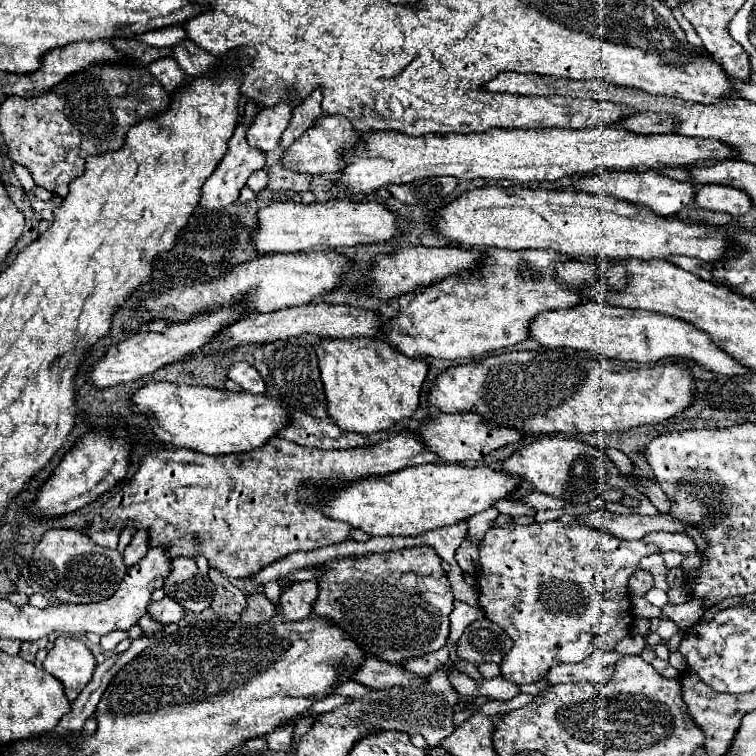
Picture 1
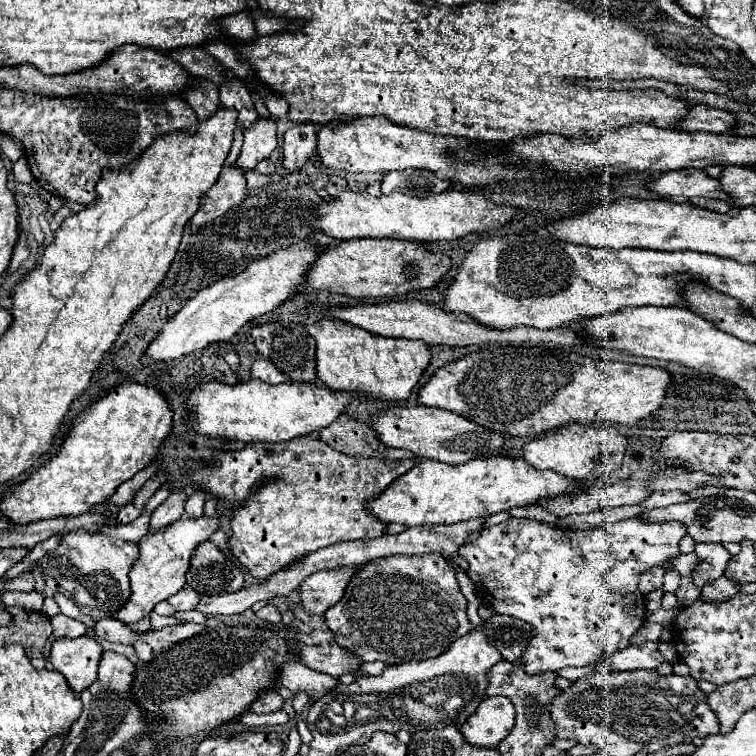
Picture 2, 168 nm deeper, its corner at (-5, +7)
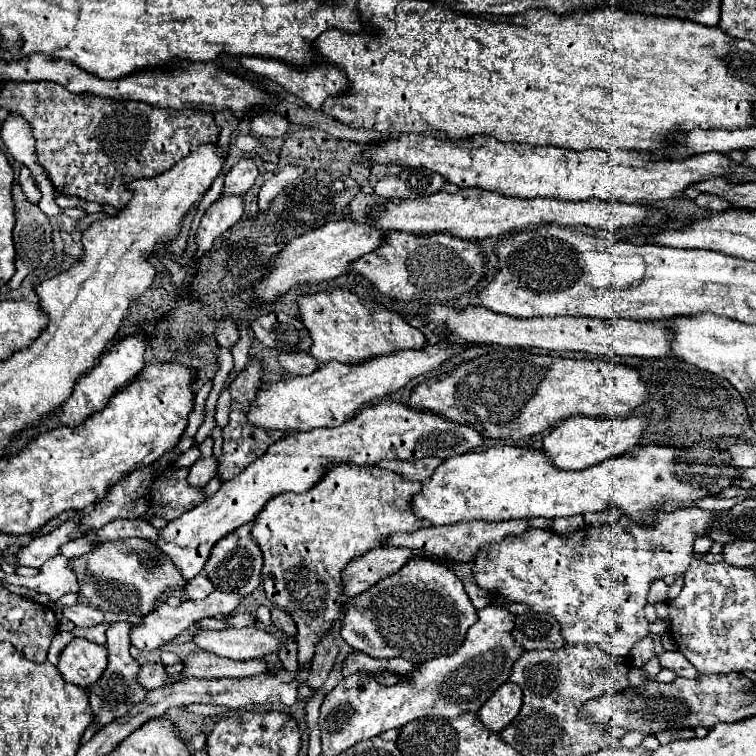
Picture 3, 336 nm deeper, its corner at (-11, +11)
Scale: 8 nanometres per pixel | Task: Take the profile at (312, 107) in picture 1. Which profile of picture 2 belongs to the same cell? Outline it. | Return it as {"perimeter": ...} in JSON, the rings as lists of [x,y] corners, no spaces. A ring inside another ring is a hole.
{"perimeter":[[[300,123],[284,133],[284,167],[298,171],[316,151],[316,123]]]}

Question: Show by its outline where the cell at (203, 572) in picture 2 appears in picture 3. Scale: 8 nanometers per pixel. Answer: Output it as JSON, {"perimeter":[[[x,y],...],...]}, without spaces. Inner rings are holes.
{"perimeter":[[[246,523],[242,527],[238,527],[236,531],[232,531],[230,535],[222,537],[212,553],[210,553],[210,561],[204,567],[204,573],[212,579],[212,583],[216,585],[216,589],[224,591],[224,593],[238,593],[242,597],[248,597],[256,591],[256,587],[260,585],[262,577],[262,551],[258,547],[258,543],[252,539],[250,531],[252,531],[252,523]]]}

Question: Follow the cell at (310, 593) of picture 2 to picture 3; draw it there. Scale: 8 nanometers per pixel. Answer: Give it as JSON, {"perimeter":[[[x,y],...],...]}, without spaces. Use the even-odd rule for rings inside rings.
{"perimeter":[[[384,545],[378,549],[368,551],[364,557],[354,559],[342,573],[342,583],[346,589],[348,597],[356,597],[364,591],[368,591],[372,585],[376,585],[380,579],[394,575],[400,571],[400,567],[412,559],[412,557],[430,557],[434,561],[442,561],[446,565],[460,565],[454,559],[438,559],[432,557],[420,549],[408,549],[408,547],[392,547],[392,545]]]}

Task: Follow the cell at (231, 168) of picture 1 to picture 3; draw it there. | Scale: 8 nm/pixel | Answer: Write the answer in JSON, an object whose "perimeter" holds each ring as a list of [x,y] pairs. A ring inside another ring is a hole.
{"perimeter":[[[220,197],[206,209],[206,213],[200,219],[200,227],[196,231],[196,247],[198,247],[194,253],[196,259],[200,259],[206,251],[210,251],[214,241],[236,221],[240,221],[244,211],[242,201],[244,201],[242,197]]]}

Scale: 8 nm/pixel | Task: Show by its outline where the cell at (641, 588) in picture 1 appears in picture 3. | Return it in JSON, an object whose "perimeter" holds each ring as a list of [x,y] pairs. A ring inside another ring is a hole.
{"perimeter":[[[656,579],[652,585],[650,585],[650,593],[648,593],[648,603],[662,603],[666,601],[666,593],[668,593],[668,585],[662,581],[662,579]]]}

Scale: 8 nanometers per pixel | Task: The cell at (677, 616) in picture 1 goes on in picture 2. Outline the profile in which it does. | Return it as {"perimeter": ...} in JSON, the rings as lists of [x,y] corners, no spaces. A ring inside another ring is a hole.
{"perimeter":[[[720,577],[716,581],[710,581],[708,585],[702,587],[700,599],[706,603],[718,603],[718,601],[726,601],[728,597],[734,597],[738,593],[738,585],[734,585],[728,577]]]}

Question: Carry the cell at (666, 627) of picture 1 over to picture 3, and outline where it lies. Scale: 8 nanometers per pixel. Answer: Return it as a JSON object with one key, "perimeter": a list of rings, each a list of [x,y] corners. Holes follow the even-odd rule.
{"perimeter":[[[644,637],[642,641],[638,641],[634,645],[634,649],[630,653],[630,663],[632,663],[632,667],[644,667],[652,655],[654,655],[654,639]]]}

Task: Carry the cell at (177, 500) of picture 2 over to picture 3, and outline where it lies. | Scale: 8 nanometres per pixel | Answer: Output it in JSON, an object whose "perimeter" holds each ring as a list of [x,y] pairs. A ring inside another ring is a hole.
{"perimeter":[[[214,455],[206,459],[198,459],[190,467],[190,483],[192,487],[204,487],[212,477],[216,477],[216,473],[218,473],[218,461]]]}

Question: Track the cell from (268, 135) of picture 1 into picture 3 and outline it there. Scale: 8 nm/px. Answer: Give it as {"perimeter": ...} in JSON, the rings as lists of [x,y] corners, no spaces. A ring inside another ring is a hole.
{"perimeter":[[[240,159],[224,177],[222,195],[246,195],[258,177],[258,167],[252,159]]]}

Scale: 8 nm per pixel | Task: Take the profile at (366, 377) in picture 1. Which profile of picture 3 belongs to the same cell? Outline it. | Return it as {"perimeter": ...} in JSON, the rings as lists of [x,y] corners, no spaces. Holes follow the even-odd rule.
{"perimeter":[[[342,287],[318,291],[312,295],[300,295],[298,307],[302,323],[312,339],[310,355],[318,363],[340,361],[350,365],[372,355],[390,353],[396,349],[420,349],[426,345],[424,333],[412,327],[404,317],[378,303],[368,303],[360,295]]]}

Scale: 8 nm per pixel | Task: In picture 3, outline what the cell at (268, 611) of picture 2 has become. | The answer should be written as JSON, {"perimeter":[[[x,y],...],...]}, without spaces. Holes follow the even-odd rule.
{"perimeter":[[[274,607],[274,609],[272,609],[272,621],[274,621],[274,625],[276,625],[286,637],[296,637],[296,625],[294,625],[292,617],[290,617],[284,609]]]}

